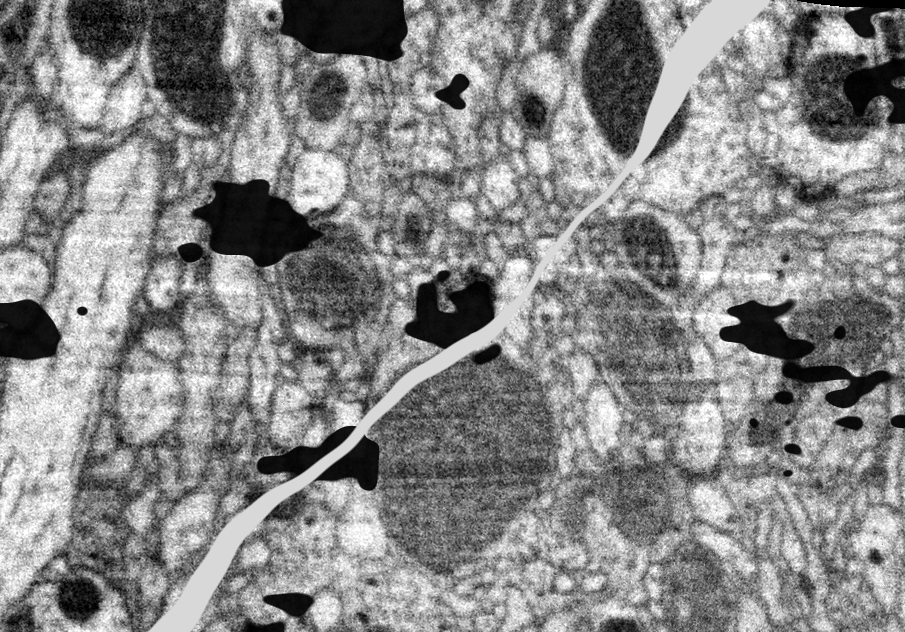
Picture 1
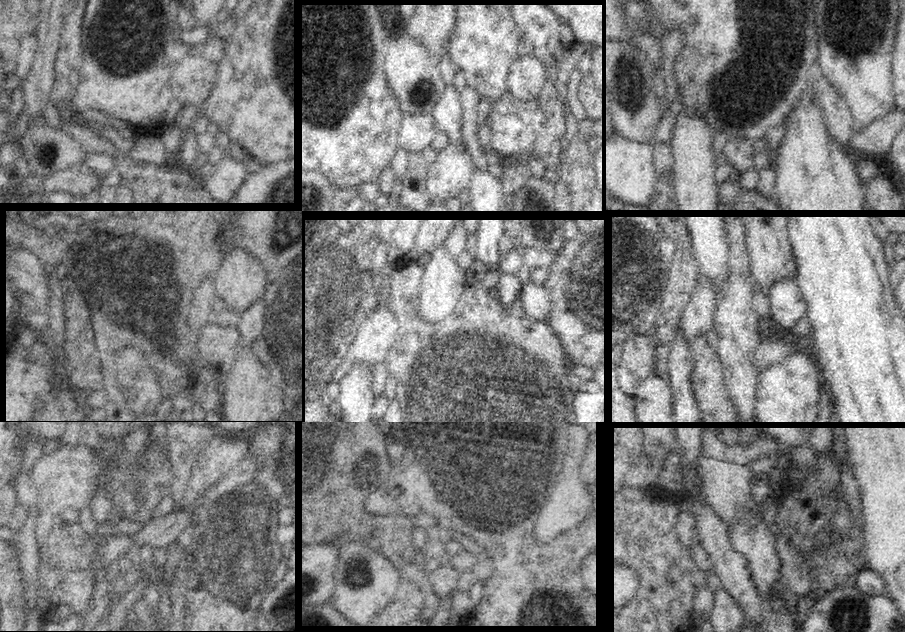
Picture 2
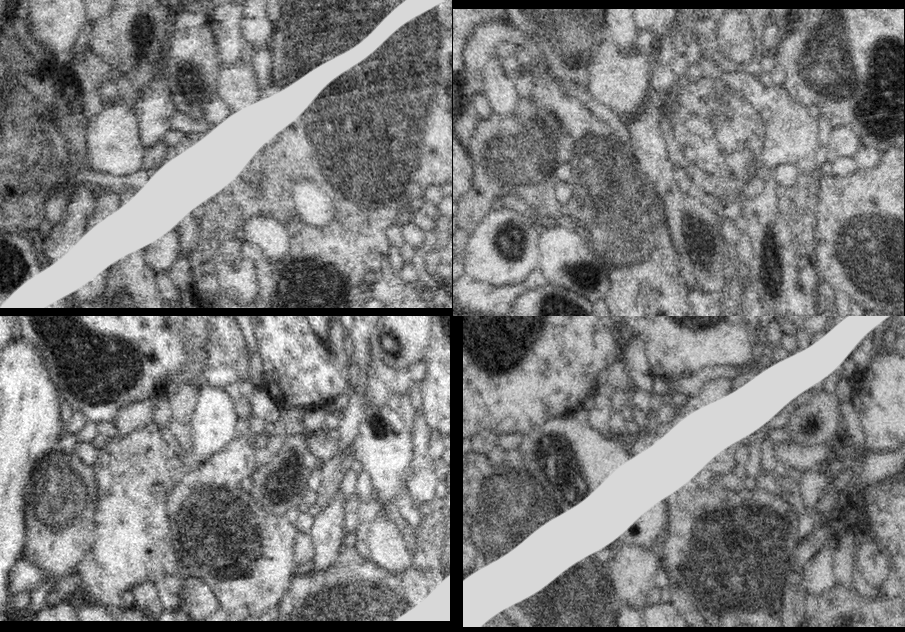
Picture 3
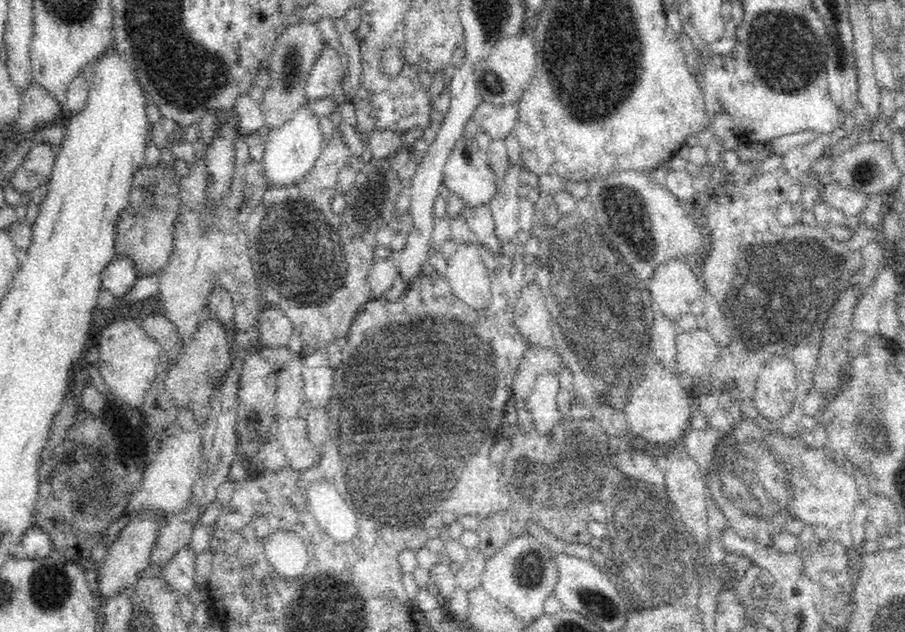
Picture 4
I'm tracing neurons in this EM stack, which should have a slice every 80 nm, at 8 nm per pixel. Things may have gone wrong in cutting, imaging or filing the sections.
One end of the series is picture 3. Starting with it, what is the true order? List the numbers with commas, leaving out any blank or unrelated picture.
3, 4, 2, 1

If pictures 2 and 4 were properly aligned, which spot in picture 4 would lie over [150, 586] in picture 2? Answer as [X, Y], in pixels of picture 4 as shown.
[735, 596]

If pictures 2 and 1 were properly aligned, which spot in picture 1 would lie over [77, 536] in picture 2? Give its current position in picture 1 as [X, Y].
[849, 589]

